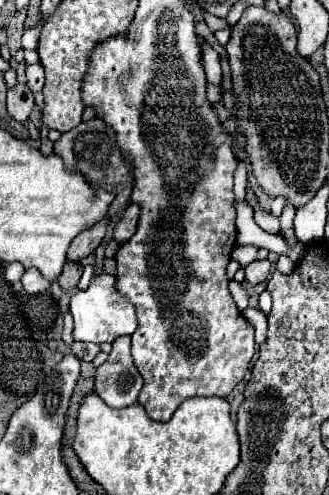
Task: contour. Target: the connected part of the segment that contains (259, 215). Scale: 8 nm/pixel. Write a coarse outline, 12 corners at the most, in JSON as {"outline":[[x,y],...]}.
{"outline":[[254,211],[256,223],[266,233],[278,233],[278,217],[262,211]]}

